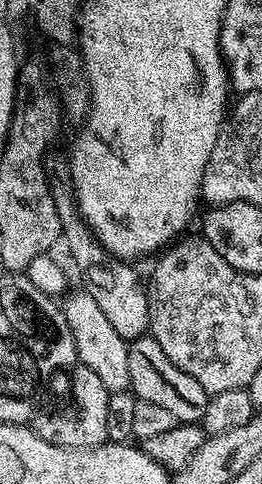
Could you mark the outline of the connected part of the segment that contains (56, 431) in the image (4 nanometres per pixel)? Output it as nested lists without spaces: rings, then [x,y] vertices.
[[[80,366],[72,369],[69,380],[69,397],[62,404],[49,408],[46,412],[34,411],[31,421],[33,433],[43,442],[51,442],[64,448],[93,448],[96,444],[106,443],[107,434],[107,398],[108,392],[99,382],[95,370]]]

